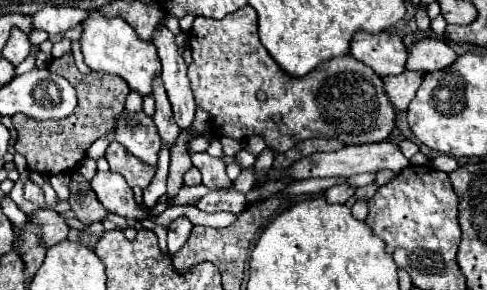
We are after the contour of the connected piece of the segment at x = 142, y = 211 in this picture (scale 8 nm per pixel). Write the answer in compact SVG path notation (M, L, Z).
M97 172L91 180L91 188L97 194L99 202L111 212L129 220L143 220L150 216L147 207L135 204L133 192L127 186L125 178L115 172Z

